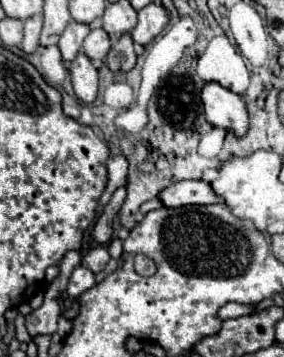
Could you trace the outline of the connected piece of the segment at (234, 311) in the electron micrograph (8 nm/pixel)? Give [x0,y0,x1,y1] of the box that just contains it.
[218,303,254,319]

